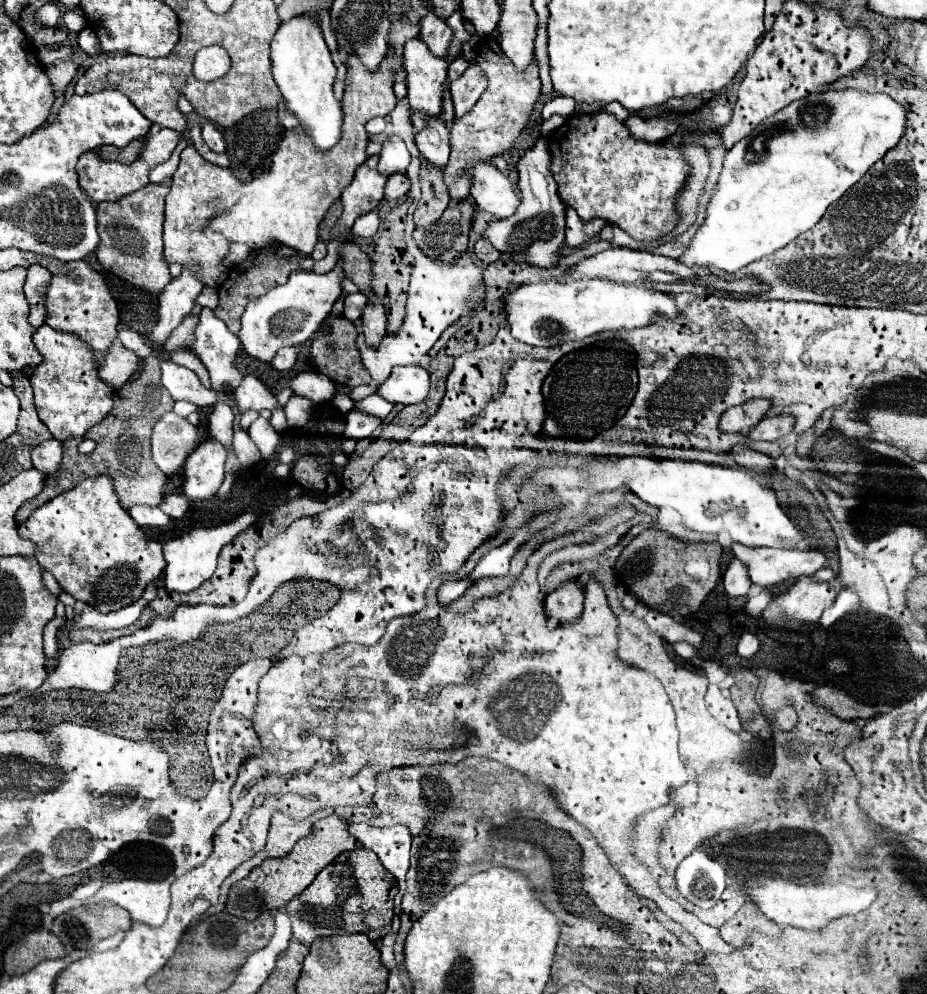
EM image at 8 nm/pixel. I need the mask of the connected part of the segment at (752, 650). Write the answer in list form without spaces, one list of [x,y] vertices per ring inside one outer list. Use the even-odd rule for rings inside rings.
[[[747,632],[744,633],[737,644],[736,653],[742,658],[751,658],[760,649],[760,642],[756,635]]]

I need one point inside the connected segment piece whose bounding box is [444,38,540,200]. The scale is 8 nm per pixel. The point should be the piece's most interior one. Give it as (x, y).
(499, 117)

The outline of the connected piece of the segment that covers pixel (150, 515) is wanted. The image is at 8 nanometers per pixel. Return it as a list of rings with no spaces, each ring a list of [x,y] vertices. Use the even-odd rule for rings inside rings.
[[[132,506],[128,510],[128,514],[132,516],[132,520],[138,526],[168,526],[170,524],[170,516],[160,508],[160,506]]]

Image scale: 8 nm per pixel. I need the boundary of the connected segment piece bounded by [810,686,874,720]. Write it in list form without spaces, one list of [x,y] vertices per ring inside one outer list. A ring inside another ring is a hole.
[[[832,686],[816,688],[814,692],[810,692],[810,696],[816,704],[820,704],[822,708],[826,708],[828,712],[832,712],[834,716],[842,720],[868,720],[874,716],[872,706],[860,704],[852,700],[848,694],[844,694],[842,690],[832,688]]]

